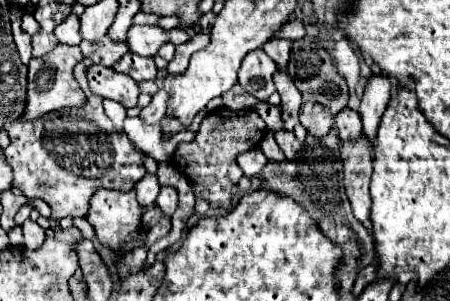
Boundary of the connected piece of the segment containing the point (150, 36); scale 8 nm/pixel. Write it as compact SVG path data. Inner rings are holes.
M133 25L127 31L127 41L129 49L141 57L153 57L161 45L173 43L181 45L189 41L189 33L181 27L175 27L171 31L165 31L159 25Z

